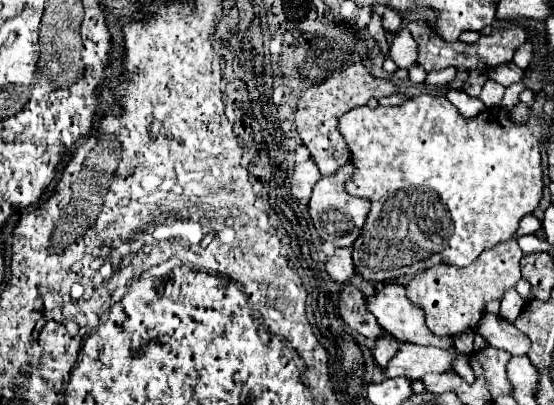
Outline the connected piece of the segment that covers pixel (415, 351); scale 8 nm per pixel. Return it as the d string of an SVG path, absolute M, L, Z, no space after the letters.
M403 344L403 348L393 356L383 374L385 378L405 376L409 380L421 380L421 376L425 374L453 372L453 360L457 356L461 356L461 352L455 346L443 350L433 346Z

